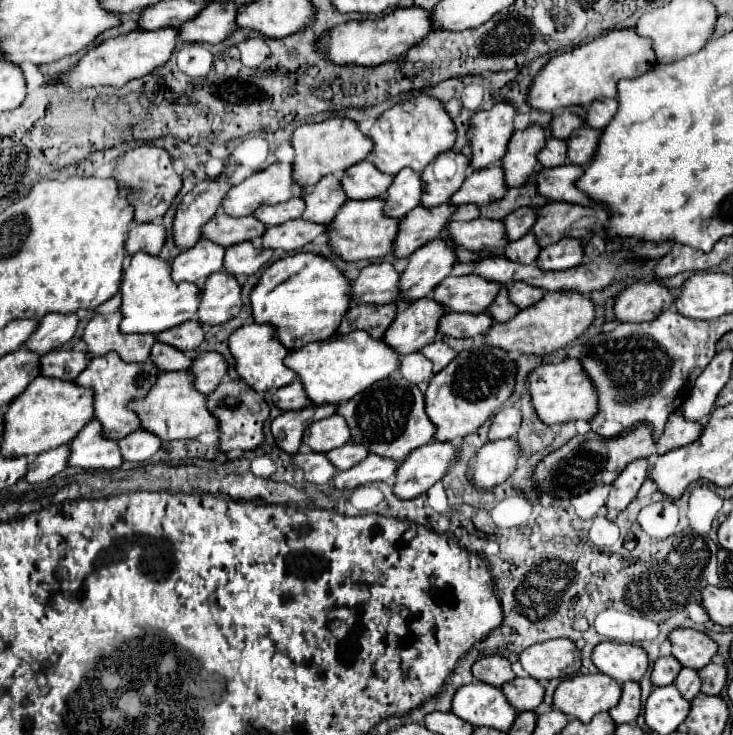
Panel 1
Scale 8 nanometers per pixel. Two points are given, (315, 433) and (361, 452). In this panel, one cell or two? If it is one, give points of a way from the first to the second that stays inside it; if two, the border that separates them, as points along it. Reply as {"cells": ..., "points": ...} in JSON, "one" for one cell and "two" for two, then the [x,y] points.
{"cells":"two","points":[[326,455],[328,452],[330,452],[330,450],[340,448],[340,446],[348,444],[348,442],[351,441]]}

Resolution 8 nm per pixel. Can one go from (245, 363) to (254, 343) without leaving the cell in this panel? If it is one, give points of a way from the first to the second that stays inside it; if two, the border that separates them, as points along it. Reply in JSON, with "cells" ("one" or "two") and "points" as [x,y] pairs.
{"cells":"one","points":[[249,353]]}

